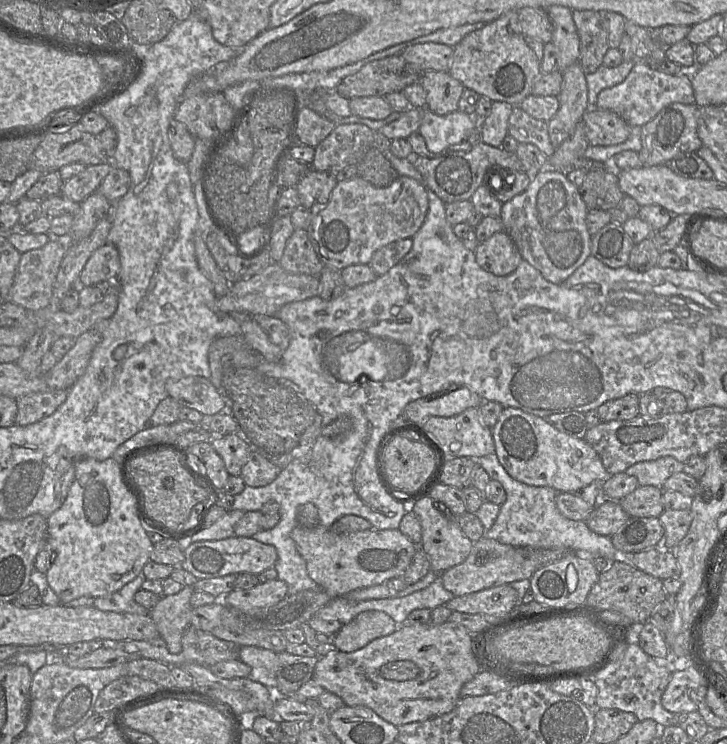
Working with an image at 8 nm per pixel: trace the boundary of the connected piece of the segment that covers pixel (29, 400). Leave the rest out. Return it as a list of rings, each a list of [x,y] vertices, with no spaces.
[[[50,390],[23,396],[17,400],[15,424],[27,426],[51,416],[67,399],[68,390]]]

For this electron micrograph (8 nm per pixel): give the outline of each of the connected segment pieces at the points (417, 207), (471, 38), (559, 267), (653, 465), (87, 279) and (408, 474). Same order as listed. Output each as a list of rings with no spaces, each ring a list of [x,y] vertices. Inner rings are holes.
[[[357,175],[339,180],[327,204],[310,208],[312,216],[307,231],[324,267],[342,270],[354,264],[368,264],[373,254],[383,246],[400,239],[412,238],[421,228],[428,207],[429,200],[424,187],[411,177],[400,176],[389,186],[377,187]]]
[[[517,10],[507,11],[485,23],[482,28],[466,35],[453,50],[447,72],[465,88],[489,97],[492,101],[518,105],[532,93],[533,84],[541,73],[540,61],[526,44],[521,32]]]
[[[557,170],[538,171],[522,193],[503,203],[500,219],[522,259],[553,284],[564,282],[591,255],[591,237],[586,224],[588,207],[575,186]]]
[[[664,456],[655,460],[638,462],[624,472],[637,478],[639,485],[662,487],[671,475],[682,472],[684,463],[672,456]]]
[[[107,243],[90,256],[79,275],[76,286],[88,287],[102,282],[115,282],[120,268],[118,249]]]
[[[395,437],[382,457],[389,482],[411,494],[423,492],[436,475],[440,460],[427,445]]]

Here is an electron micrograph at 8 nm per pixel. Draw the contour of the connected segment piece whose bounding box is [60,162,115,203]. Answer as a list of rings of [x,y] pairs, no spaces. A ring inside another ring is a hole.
[[[109,162],[86,166],[82,172],[63,182],[60,195],[81,203],[89,195],[98,190],[103,179],[113,167],[115,166]]]

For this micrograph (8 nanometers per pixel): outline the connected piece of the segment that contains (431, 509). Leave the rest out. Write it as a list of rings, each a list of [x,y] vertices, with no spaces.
[[[428,495],[410,505],[409,508],[408,511],[412,511],[420,521],[422,535],[419,550],[427,554],[431,563],[431,571],[441,574],[466,560],[474,542],[462,532],[456,522],[457,517],[444,504],[433,500]]]

